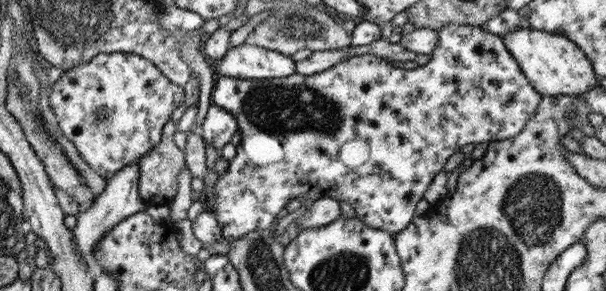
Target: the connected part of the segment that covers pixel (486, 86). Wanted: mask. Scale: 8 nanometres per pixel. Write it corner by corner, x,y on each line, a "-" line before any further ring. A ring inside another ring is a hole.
448,24
438,28
438,44
429,54
430,59
425,65
412,70
396,69
390,61
374,55
352,56
343,63
334,65
331,69
318,72
314,75
300,75
294,73
286,77
268,79
238,79
230,76
218,76
210,93
210,103
229,111
236,119
240,130
239,145
235,147
235,156
228,160
228,169
218,177
212,186
214,214
219,227
222,229
223,241
238,239
250,231
267,229
282,211
296,197
306,197
314,202
321,198
331,198
335,201
344,201
355,211
355,217
368,227
382,229
392,235
397,234
411,223
414,216
414,206
423,199
423,193
436,173
442,170
450,155
461,151
464,145
473,143
480,145
489,141
498,141
513,138
534,116
536,106
541,95
526,81
520,72
518,63
510,56
504,47
502,37
487,32
481,26
466,24

